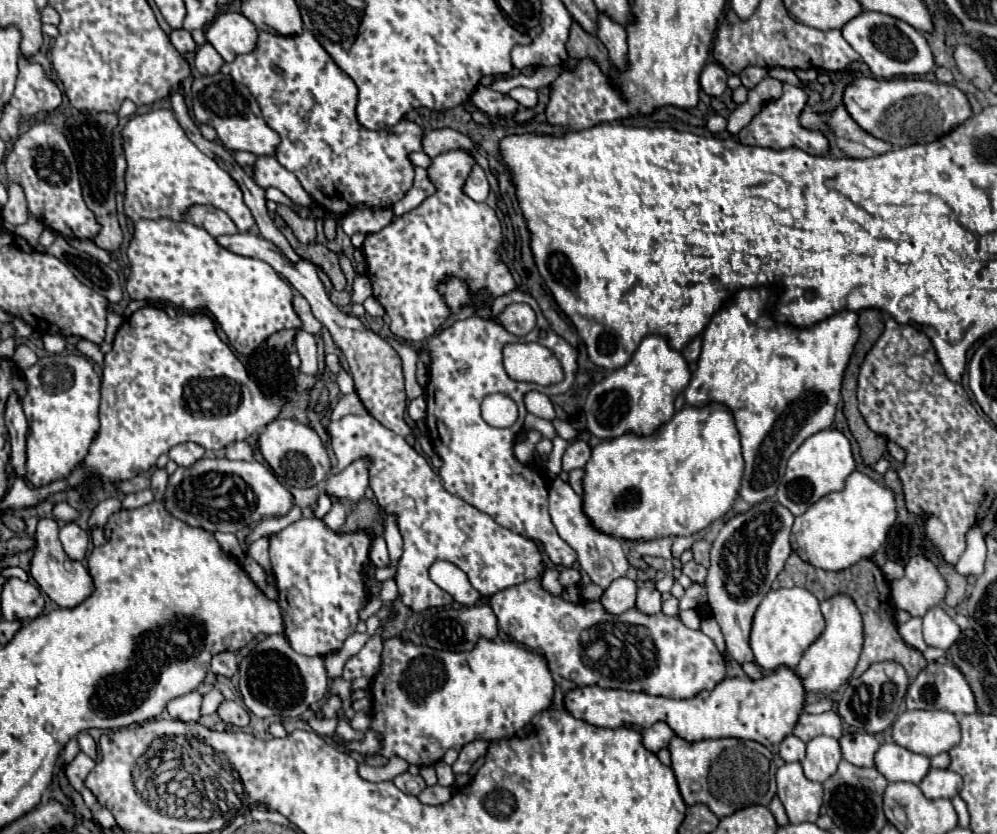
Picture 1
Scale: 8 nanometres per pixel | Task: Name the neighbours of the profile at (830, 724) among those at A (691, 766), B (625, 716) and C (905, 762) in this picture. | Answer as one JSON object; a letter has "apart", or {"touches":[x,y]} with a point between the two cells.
{"A":"apart","B":{"touches":[795,722]},"C":"apart"}

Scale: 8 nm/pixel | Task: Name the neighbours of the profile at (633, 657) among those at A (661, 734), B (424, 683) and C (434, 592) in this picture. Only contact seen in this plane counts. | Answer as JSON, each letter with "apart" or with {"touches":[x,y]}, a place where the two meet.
{"A":"apart","B":{"touches":[536,653]},"C":{"touches":[513,585]}}

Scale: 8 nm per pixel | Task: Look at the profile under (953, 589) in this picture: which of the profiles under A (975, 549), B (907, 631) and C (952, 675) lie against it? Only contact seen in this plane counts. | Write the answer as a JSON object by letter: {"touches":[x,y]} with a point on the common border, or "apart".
{"A":{"touches":[960,573]},"B":"apart","C":"apart"}

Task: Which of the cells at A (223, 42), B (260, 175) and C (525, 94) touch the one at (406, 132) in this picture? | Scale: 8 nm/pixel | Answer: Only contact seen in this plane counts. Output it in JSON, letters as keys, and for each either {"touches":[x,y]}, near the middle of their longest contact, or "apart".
{"A":{"touches":[245,53]},"B":{"touches":[297,178]},"C":"apart"}

